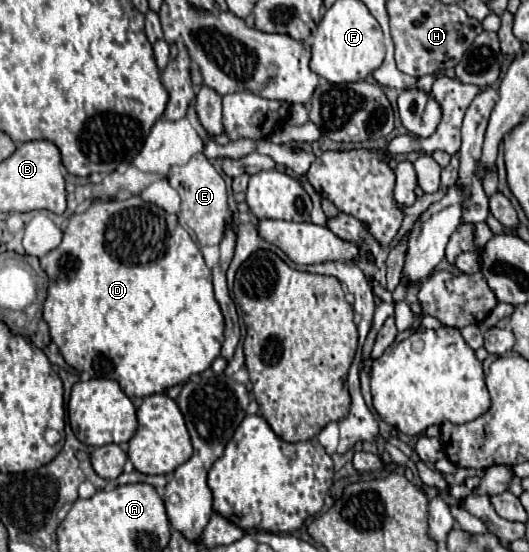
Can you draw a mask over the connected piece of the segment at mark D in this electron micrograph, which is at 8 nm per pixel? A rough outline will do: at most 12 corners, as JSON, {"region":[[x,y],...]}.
{"region":[[96,199],[40,259],[66,363],[164,393],[220,355],[178,217]]}

